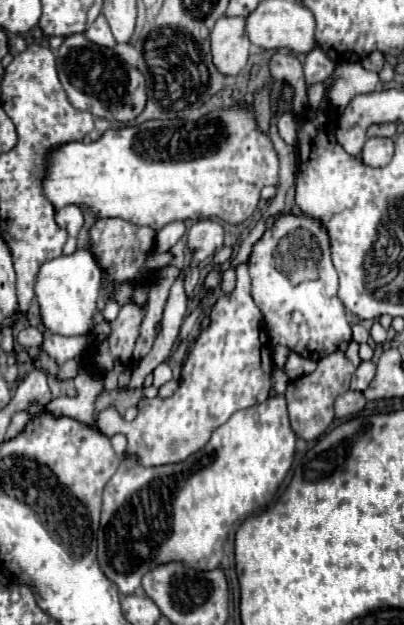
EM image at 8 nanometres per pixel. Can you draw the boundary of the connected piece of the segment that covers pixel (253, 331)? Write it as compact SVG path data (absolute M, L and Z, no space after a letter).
M247 264L237 266L237 288L229 294L217 300L217 304L211 310L211 326L199 334L193 350L189 352L183 368L181 368L181 384L177 392L171 398L141 398L139 400L139 414L133 422L125 422L119 418L119 412L115 408L107 408L99 414L97 426L103 434L125 434L127 438L127 456L133 456L139 464L151 468L151 466L163 466L163 464L179 464L185 462L191 454L199 452L211 438L211 434L225 424L237 410L255 406L263 402L269 396L271 390L271 352L269 352L269 338L263 330L263 316L255 302L249 296L249 272Z

